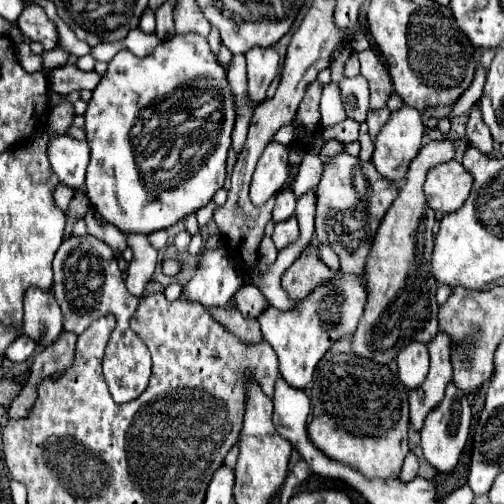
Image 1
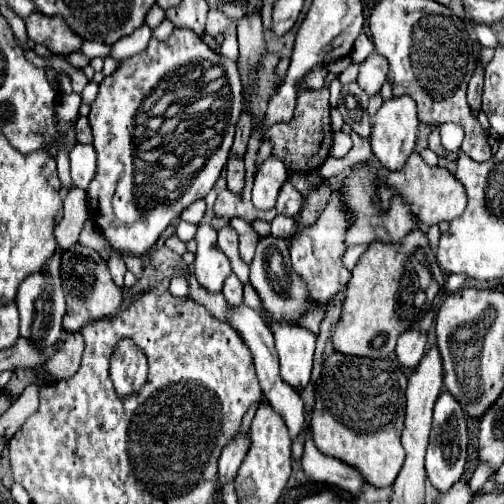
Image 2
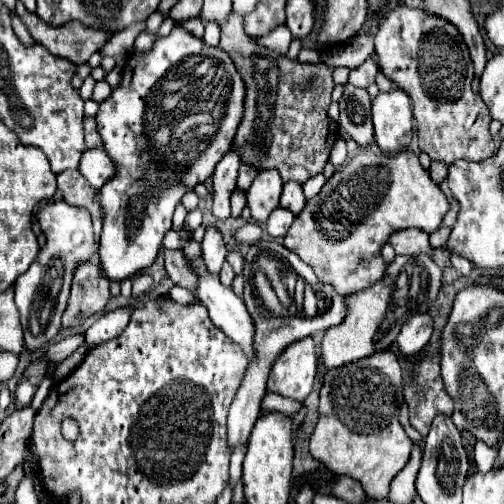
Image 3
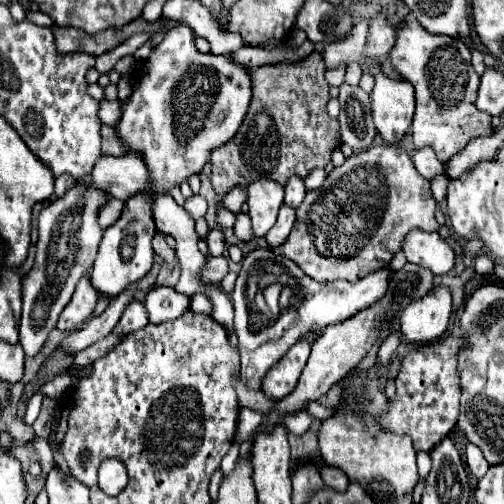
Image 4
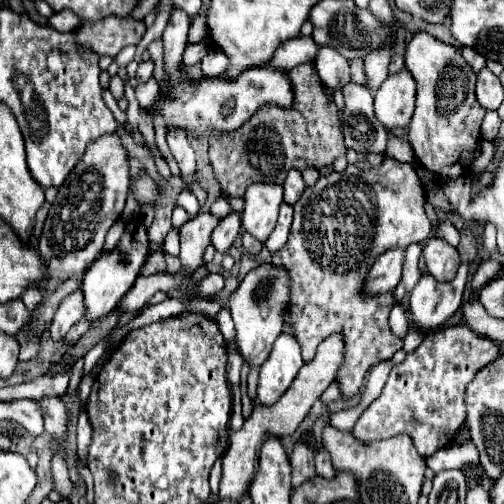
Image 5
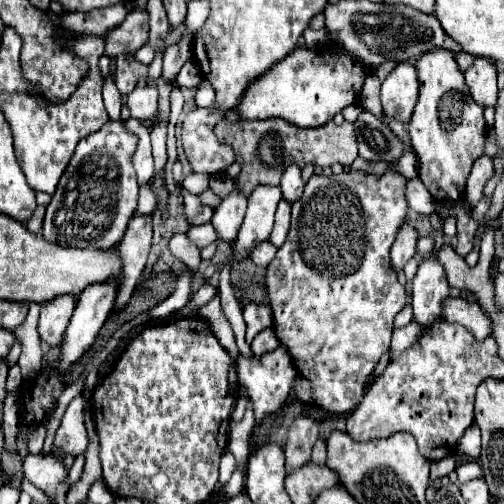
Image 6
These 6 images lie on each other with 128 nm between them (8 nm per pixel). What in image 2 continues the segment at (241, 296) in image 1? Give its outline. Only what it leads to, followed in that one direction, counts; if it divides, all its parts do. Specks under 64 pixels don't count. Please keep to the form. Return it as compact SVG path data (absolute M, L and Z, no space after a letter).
M236 274L228 276L228 280L224 282L224 288L222 288L222 294L230 304L242 302L242 282L236 278Z

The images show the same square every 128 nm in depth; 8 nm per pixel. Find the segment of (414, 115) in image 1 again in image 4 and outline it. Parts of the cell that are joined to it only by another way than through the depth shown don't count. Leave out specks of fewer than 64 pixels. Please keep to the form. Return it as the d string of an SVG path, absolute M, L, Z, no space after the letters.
M380 78L372 90L372 116L384 142L398 142L412 124L414 88L406 80Z

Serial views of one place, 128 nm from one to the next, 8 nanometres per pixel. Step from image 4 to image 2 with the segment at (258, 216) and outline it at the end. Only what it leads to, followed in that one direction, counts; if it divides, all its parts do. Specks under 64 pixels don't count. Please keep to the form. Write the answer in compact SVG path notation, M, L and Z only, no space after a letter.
M268 158L254 176L252 204L258 210L270 210L276 204L276 196L282 184L288 180L288 172L278 158Z

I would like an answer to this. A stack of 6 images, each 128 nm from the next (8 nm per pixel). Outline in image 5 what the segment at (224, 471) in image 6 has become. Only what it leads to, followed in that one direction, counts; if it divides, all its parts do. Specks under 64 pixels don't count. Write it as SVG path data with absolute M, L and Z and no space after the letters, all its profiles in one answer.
M218 460L212 466L212 474L210 474L210 488L212 488L212 496L218 496L218 486L220 486L220 476L222 476L222 460Z

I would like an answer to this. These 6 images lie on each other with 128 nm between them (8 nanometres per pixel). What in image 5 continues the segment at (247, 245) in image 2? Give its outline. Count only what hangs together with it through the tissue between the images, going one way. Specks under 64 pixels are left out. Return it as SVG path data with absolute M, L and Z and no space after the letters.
M208 212L196 214L192 220L188 220L180 230L180 262L182 270L190 276L194 268L204 264L204 250L210 244L210 234L216 228L218 218L210 216Z

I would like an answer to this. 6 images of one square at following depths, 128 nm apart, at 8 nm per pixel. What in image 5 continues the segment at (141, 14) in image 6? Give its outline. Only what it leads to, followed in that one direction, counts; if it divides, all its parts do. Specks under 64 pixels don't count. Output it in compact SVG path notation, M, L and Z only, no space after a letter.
M108 16L108 20L100 20L100 24L84 24L74 34L80 44L90 46L100 56L116 56L124 46L138 44L146 32L142 20L116 20L116 16Z

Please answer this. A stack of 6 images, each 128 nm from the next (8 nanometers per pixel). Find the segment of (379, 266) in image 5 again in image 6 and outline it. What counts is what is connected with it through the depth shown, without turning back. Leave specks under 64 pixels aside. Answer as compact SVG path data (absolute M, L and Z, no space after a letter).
M406 220L400 226L400 232L396 234L396 240L392 244L392 266L394 270L400 270L416 252L416 242L418 242L418 230L410 220Z

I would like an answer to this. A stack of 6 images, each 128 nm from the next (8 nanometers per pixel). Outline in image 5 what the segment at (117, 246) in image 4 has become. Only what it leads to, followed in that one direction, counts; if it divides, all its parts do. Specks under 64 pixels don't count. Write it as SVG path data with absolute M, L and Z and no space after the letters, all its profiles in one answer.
M140 218L132 220L126 226L126 232L118 246L124 246L124 252L120 248L116 248L108 254L98 256L98 260L94 260L94 264L90 266L90 270L84 276L84 282L82 282L84 304L86 304L84 316L90 322L96 322L102 316L110 314L116 308L116 304L122 300L122 296L128 292L128 288L132 288L136 276L140 274L140 268L142 268L142 264L146 260L146 252L148 252L148 232L146 232L144 224L140 222Z

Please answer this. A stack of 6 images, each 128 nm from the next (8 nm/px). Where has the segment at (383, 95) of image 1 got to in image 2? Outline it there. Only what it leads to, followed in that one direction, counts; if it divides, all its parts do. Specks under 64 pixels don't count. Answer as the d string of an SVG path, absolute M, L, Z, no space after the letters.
M372 52L362 64L360 64L360 70L358 70L358 84L360 88L372 96L376 94L382 84L386 82L386 74L388 74L388 62L384 60L384 56L380 56L378 52Z

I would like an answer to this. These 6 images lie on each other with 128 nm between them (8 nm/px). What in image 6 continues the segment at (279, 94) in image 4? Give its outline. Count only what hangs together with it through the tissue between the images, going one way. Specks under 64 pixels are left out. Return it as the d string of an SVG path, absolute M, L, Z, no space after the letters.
M268 118L268 120L244 120L244 122L230 122L224 120L216 126L216 134L220 136L222 142L228 142L234 148L236 154L236 162L242 166L242 172L238 176L238 186L240 190L250 196L250 192L258 186L258 184L272 184L278 186L282 172L290 166L296 164L300 168L304 168L306 164L314 164L320 168L330 168L334 162L340 162L342 166L350 166L356 158L358 158L358 144L356 144L356 134L352 130L338 130L338 126L334 122L328 122L326 126L320 128L298 128L282 118Z

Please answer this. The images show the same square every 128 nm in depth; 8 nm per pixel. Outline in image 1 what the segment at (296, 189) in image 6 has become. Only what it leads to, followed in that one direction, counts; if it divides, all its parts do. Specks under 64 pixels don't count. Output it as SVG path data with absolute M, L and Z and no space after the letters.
M290 188L282 190L278 196L276 196L276 206L274 206L274 222L282 222L282 220L288 220L290 216L294 216L294 210L296 210L296 196Z

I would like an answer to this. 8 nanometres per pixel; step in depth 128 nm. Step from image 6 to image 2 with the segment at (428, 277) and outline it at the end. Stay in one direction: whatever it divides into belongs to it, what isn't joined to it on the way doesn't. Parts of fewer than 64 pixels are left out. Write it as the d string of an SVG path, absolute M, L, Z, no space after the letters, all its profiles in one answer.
M408 330L404 332L404 336L400 336L398 346L396 346L396 356L400 360L400 364L408 370L414 370L426 350L426 334L424 332L416 332L416 330Z

